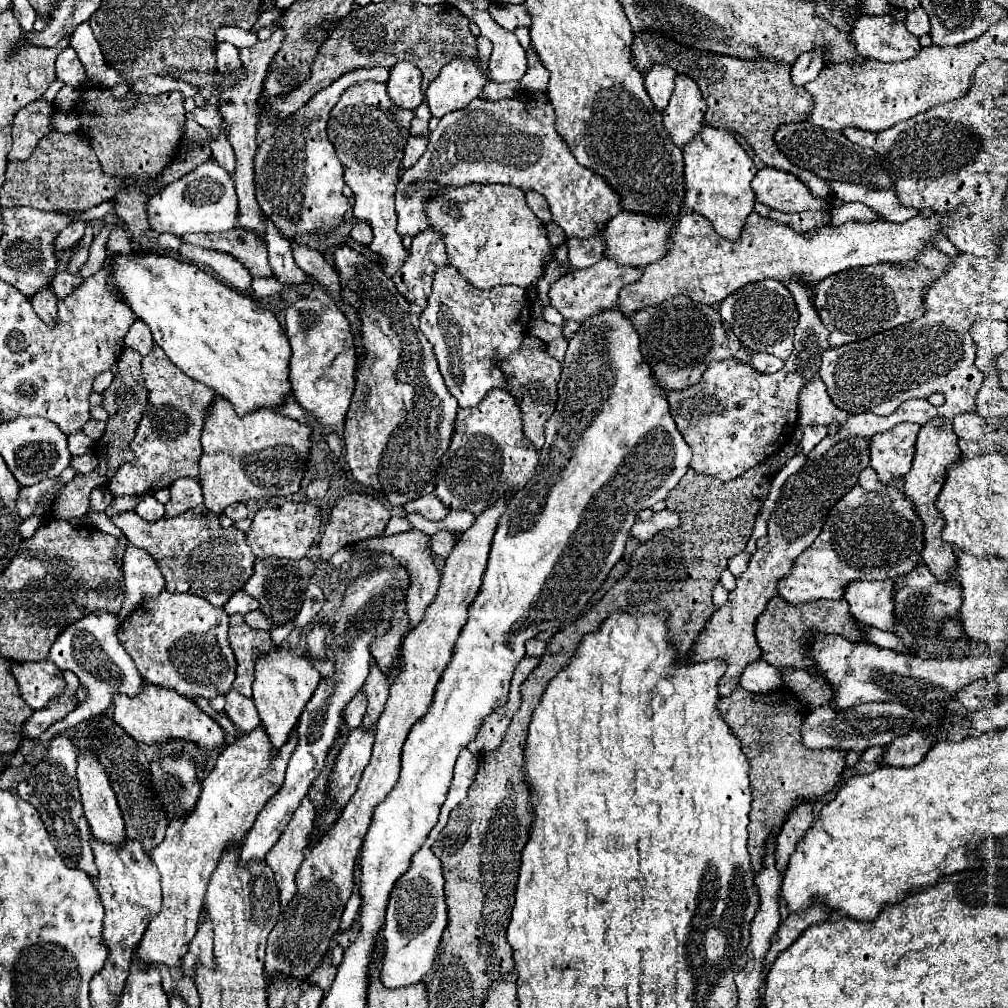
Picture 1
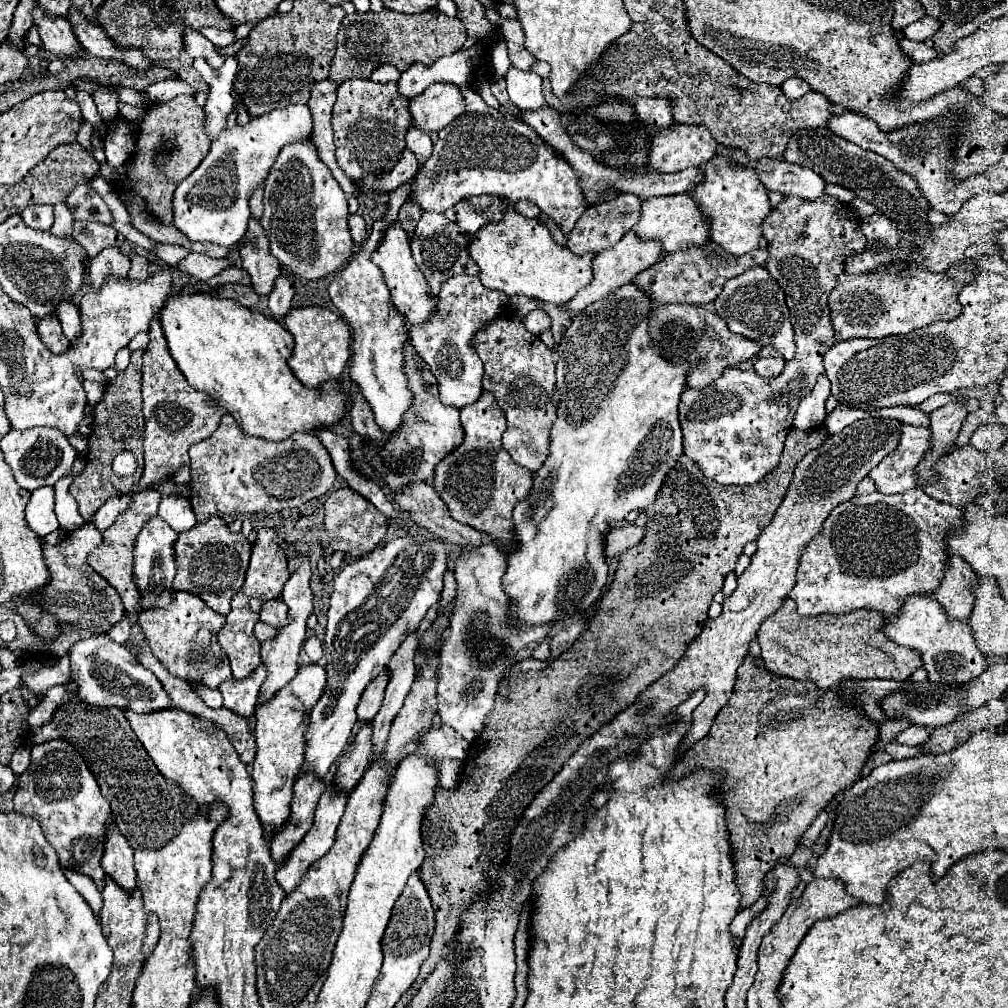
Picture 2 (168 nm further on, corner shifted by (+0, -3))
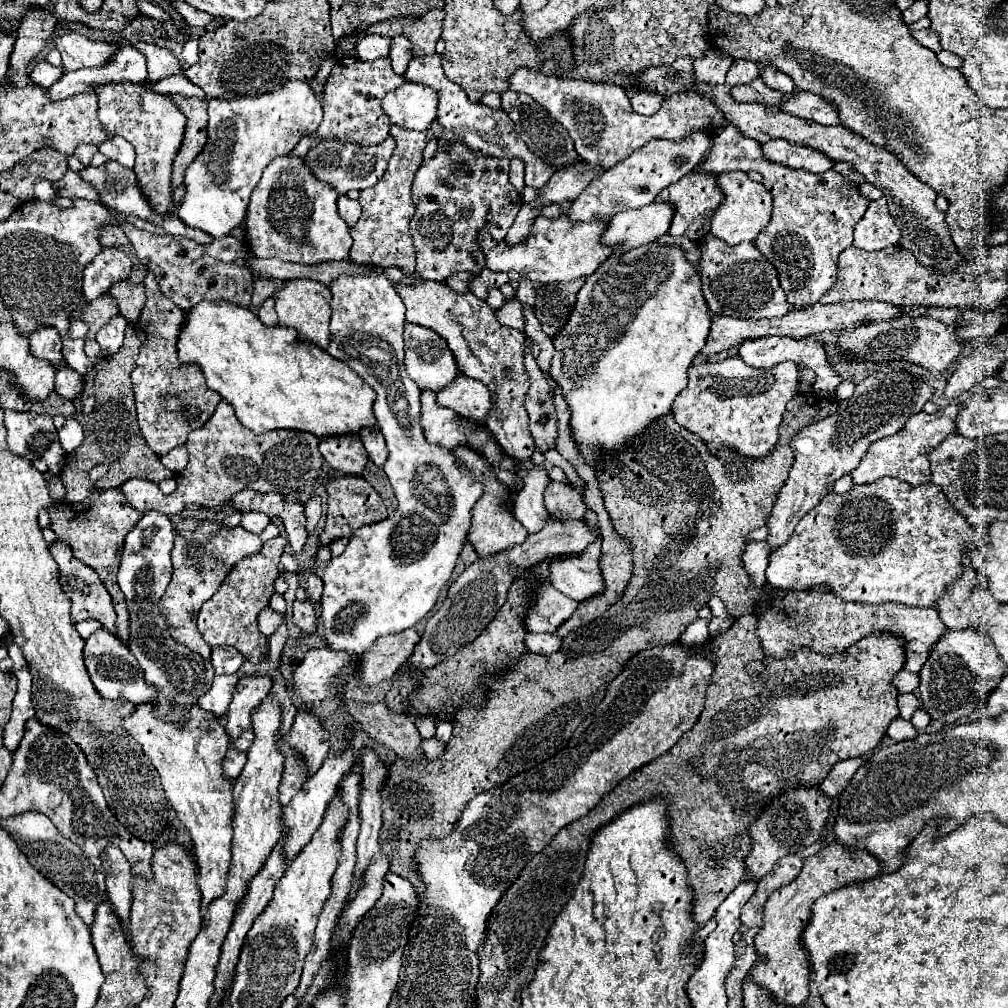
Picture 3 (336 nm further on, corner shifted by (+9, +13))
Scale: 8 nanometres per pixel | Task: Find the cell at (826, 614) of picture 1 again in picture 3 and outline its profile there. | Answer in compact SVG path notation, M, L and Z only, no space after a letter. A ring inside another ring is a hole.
M767 586L765 596L761 602L757 602L757 636L761 640L761 648L765 650L767 656L773 658L785 658L793 656L801 648L809 648L813 652L821 652L825 656L831 654L841 654L845 648L851 644L859 642L861 638L873 634L873 632L891 632L899 636L905 642L905 670L909 672L919 672L921 666L925 664L929 656L929 648L941 638L941 634L947 630L945 624L939 620L939 614L935 608L913 608L913 606L903 606L903 604L861 604L861 602L845 602L839 596L833 596L831 592L775 592L775 588ZM787 598L793 600L793 604L787 604ZM787 606L787 608L785 608Z

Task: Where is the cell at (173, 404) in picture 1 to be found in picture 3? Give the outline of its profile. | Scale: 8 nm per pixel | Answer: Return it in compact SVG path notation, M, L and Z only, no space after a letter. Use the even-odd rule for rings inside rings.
M151 272L145 276L145 290L147 302L135 324L135 332L141 338L141 350L137 358L137 368L131 372L131 380L135 392L139 430L147 446L157 456L163 456L171 448L185 444L187 434L191 430L201 428L211 418L221 396L207 388L203 372L197 366L185 366L179 362L175 344L177 332L181 330L185 316L181 308L173 304L173 300L163 296Z

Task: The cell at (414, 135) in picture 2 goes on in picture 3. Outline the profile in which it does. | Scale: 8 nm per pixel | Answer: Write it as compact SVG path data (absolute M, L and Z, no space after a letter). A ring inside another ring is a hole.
M393 124L391 136L395 138L397 148L395 148L395 156L389 160L387 172L375 186L359 192L359 204L363 206L363 214L359 222L351 228L353 246L351 246L349 258L357 264L371 264L371 266L383 266L383 268L399 266L405 272L413 274L415 272L415 248L407 232L409 220L415 212L413 202L411 202L411 182L421 164L421 154L425 148L425 132L407 130L407 128L399 128L397 124Z

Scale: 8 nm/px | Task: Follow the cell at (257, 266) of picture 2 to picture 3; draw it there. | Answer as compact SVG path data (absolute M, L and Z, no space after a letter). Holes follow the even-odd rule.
M253 272L253 302L251 302L251 310L257 312L257 306L261 304L261 300L265 300L267 296L271 296L275 292L275 282L269 278L259 278Z

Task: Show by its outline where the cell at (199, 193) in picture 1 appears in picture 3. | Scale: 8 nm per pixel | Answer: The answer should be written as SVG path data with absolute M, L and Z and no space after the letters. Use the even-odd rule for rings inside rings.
M291 80L289 84L283 84L275 92L267 92L255 98L241 98L241 100L221 100L221 98L211 98L207 100L209 104L209 124L207 124L207 144L203 150L197 154L197 158L187 166L185 170L185 194L181 202L177 204L177 216L183 220L189 228L199 228L213 238L227 236L235 226L241 224L241 220L247 214L247 204L253 188L261 180L263 168L275 158L289 154L297 142L303 136L309 136L317 130L317 126L323 120L323 108L311 90L307 82L301 80Z

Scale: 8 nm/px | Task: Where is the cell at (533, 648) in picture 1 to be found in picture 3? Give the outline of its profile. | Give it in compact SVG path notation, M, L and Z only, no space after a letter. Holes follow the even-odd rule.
M527 634L525 636L525 646L537 654L555 652L559 648L559 642L561 642L561 638L557 638L553 634Z

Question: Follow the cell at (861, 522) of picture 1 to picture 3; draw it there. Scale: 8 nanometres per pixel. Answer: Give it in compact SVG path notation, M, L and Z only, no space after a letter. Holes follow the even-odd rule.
M879 478L877 482L871 484L857 484L853 486L847 494L837 494L837 492L829 492L821 504L817 504L813 510L809 510L801 522L797 524L793 536L777 550L771 552L769 556L769 568L767 568L767 582L775 588L783 588L783 590L813 590L817 586L827 586L829 592L837 594L839 598L847 600L847 602L863 602L863 604L881 604L881 602L897 602L897 604L905 604L905 606L933 606L935 600L941 596L943 588L947 588L953 580L957 580L963 572L963 552L969 546L977 546L977 544L985 544L985 536L979 532L973 532L973 528L969 528L967 520L961 516L959 510L953 508L953 504L945 498L945 494L935 486L935 484L921 484L921 486L913 486L907 484L903 480L897 478Z

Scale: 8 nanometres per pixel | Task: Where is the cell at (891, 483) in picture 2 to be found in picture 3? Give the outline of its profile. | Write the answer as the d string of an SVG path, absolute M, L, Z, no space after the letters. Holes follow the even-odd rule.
M949 404L945 408L939 408L935 414L919 412L911 416L905 426L893 434L891 438L881 438L873 442L865 454L865 458L859 462L859 466L851 472L855 484L869 484L873 480L879 480L883 476L893 476L899 480L905 480L909 484L925 484L929 482L929 458L927 452L935 448L939 442L943 442L949 434L955 432L955 418L961 412L959 404Z

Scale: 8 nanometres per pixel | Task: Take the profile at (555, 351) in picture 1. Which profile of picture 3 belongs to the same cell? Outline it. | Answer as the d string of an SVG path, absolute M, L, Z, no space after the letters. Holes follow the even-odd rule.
M521 278L519 282L519 290L517 290L517 300L523 306L529 306L531 310L535 310L535 290L533 290L533 282Z

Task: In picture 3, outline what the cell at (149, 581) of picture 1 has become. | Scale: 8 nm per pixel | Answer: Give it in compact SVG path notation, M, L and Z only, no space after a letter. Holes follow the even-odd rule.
M85 620L85 622L79 622L79 624L75 624L75 628L77 628L77 632L79 632L79 636L83 638L83 640L87 640L95 630L99 630L101 628L101 624L97 622L97 620Z

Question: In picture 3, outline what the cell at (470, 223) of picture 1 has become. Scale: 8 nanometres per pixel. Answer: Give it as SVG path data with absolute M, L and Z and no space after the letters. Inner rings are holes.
M559 216L555 220L551 218L535 218L531 224L529 238L525 238L521 244L507 244L505 240L493 240L493 236L487 230L481 230L477 236L477 244L481 252L485 254L487 268L493 272L517 272L529 278L531 282L539 284L561 284L571 282L581 276L593 274L593 270L599 268L599 264L613 254L615 248L601 244L601 234L605 230L607 222L595 220L595 222L571 222L567 216Z

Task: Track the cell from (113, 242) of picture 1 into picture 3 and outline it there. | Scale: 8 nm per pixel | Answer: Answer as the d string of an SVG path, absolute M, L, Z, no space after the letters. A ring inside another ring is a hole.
M103 248L83 270L83 294L87 300L107 292L113 282L131 274L131 258L121 248Z

